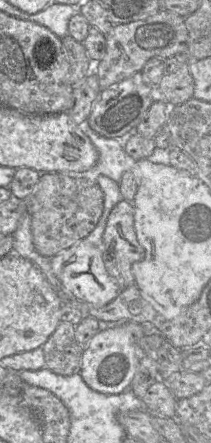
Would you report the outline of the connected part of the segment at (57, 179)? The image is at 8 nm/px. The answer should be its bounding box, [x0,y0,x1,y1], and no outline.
[23,173,104,258]

